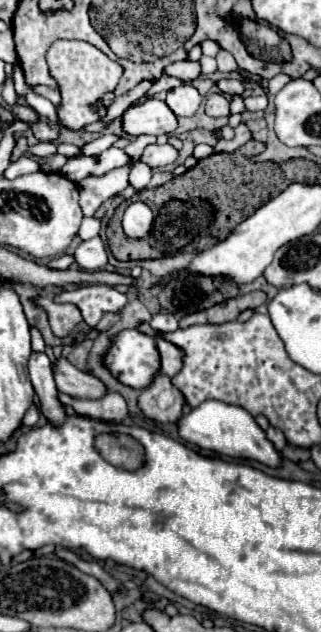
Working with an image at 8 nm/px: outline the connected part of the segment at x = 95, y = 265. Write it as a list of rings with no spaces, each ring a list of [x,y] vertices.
[[[99,236],[85,240],[75,250],[75,260],[85,270],[103,270],[107,266],[107,252]]]

